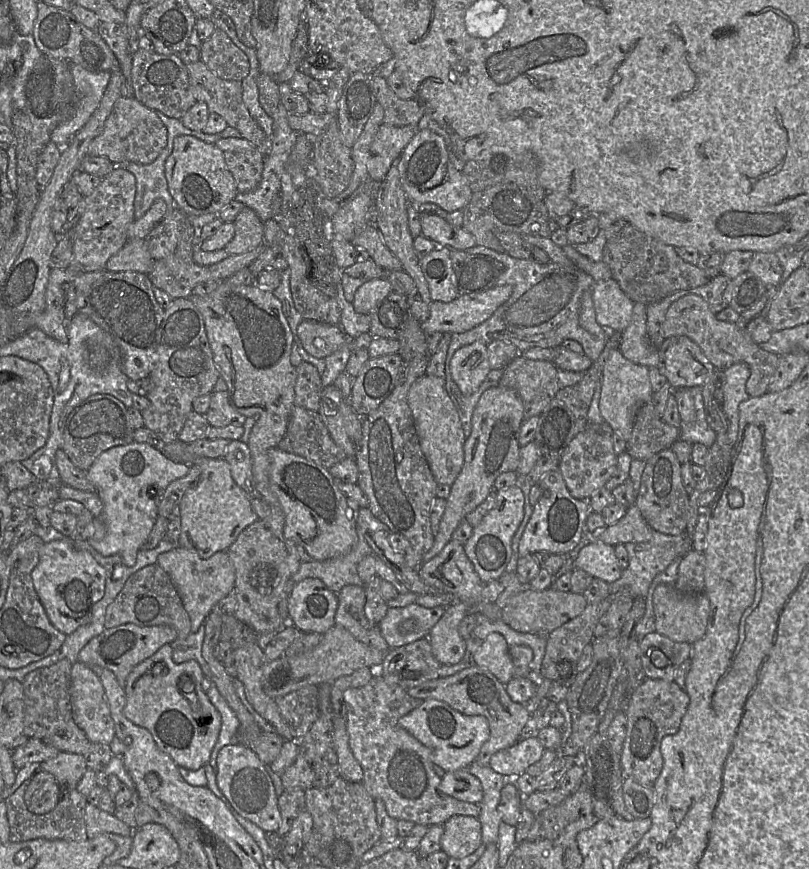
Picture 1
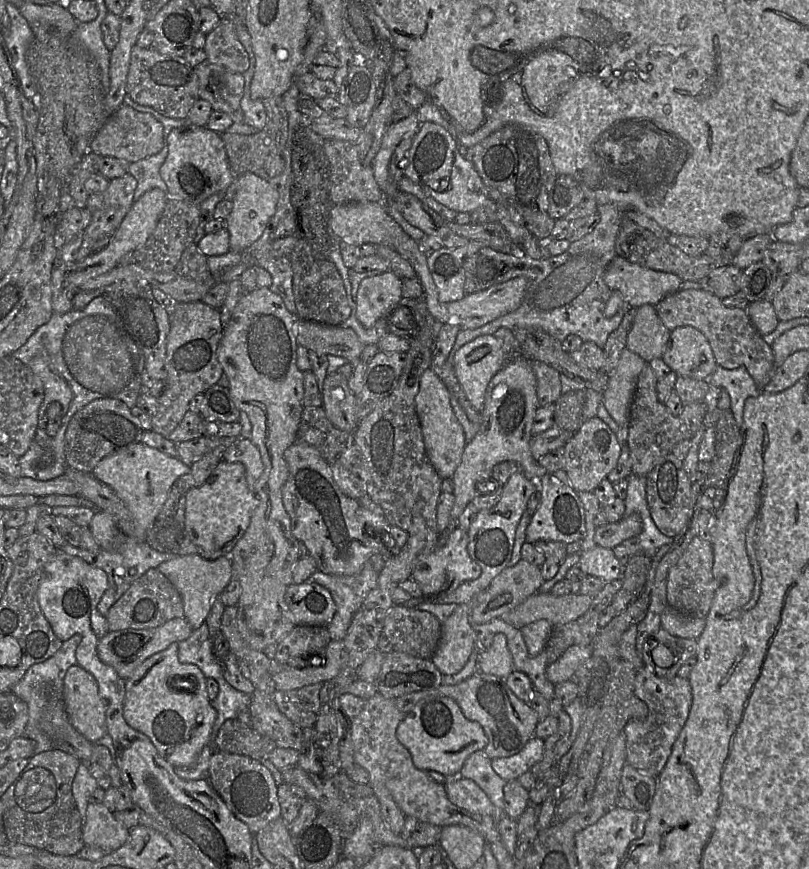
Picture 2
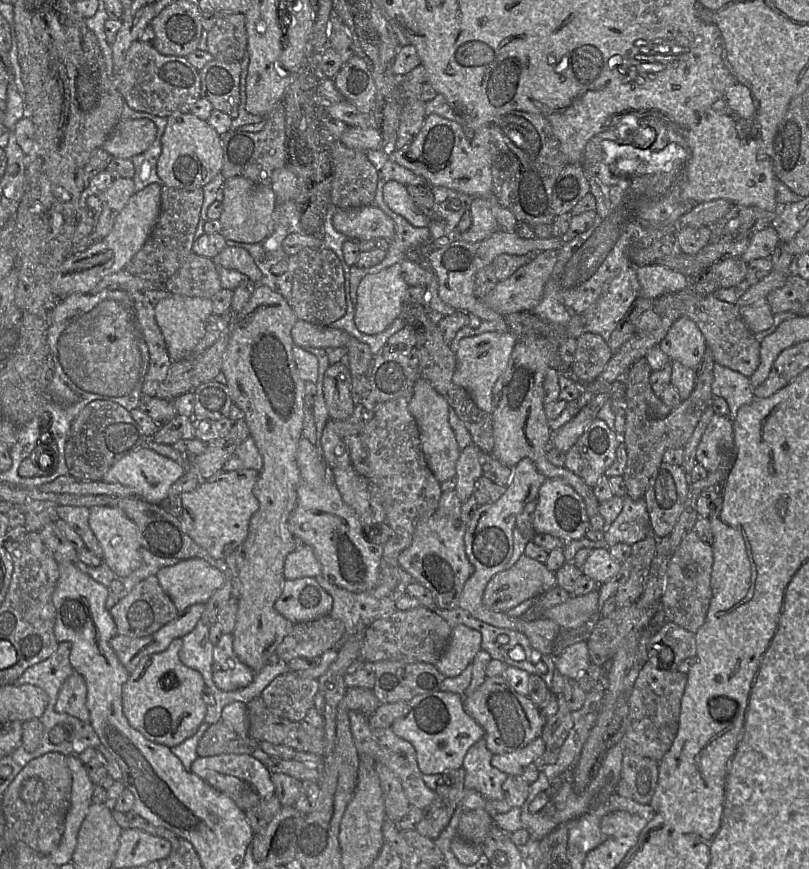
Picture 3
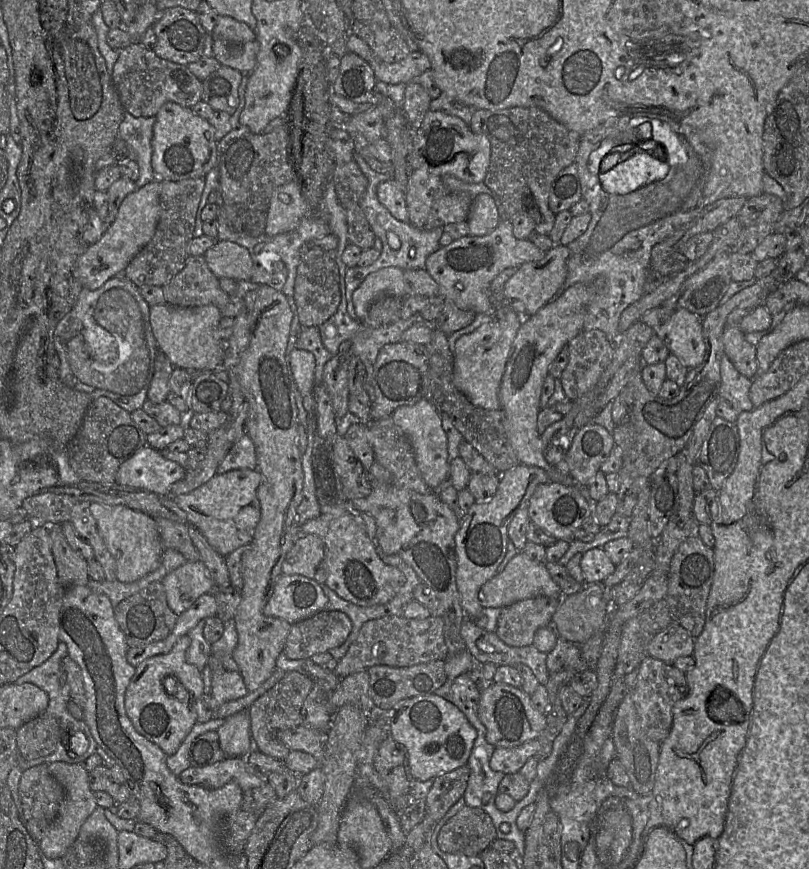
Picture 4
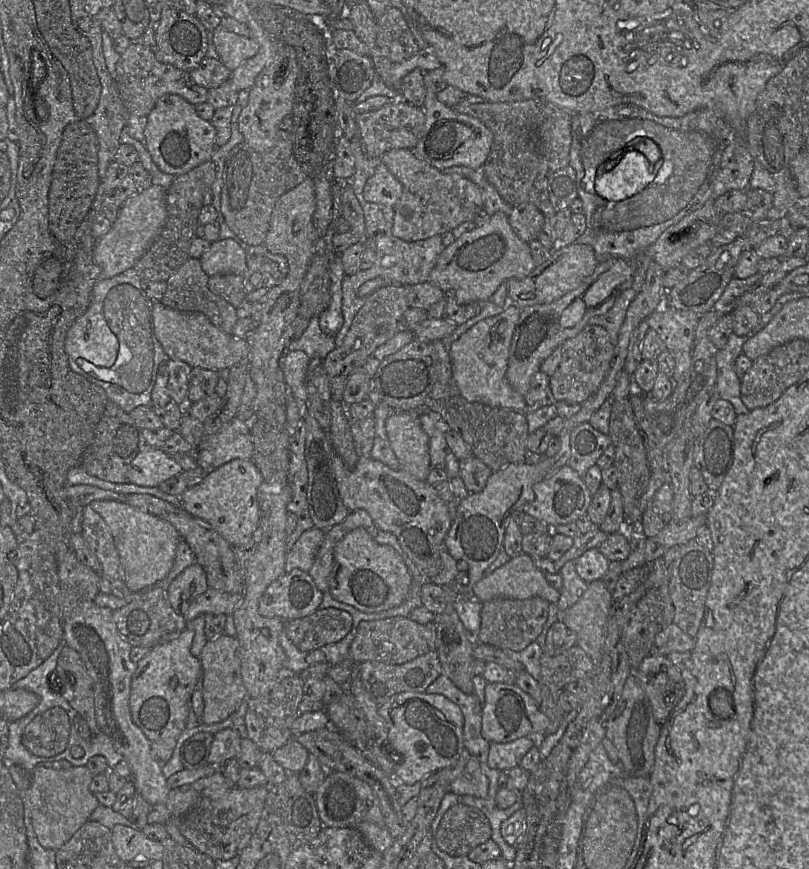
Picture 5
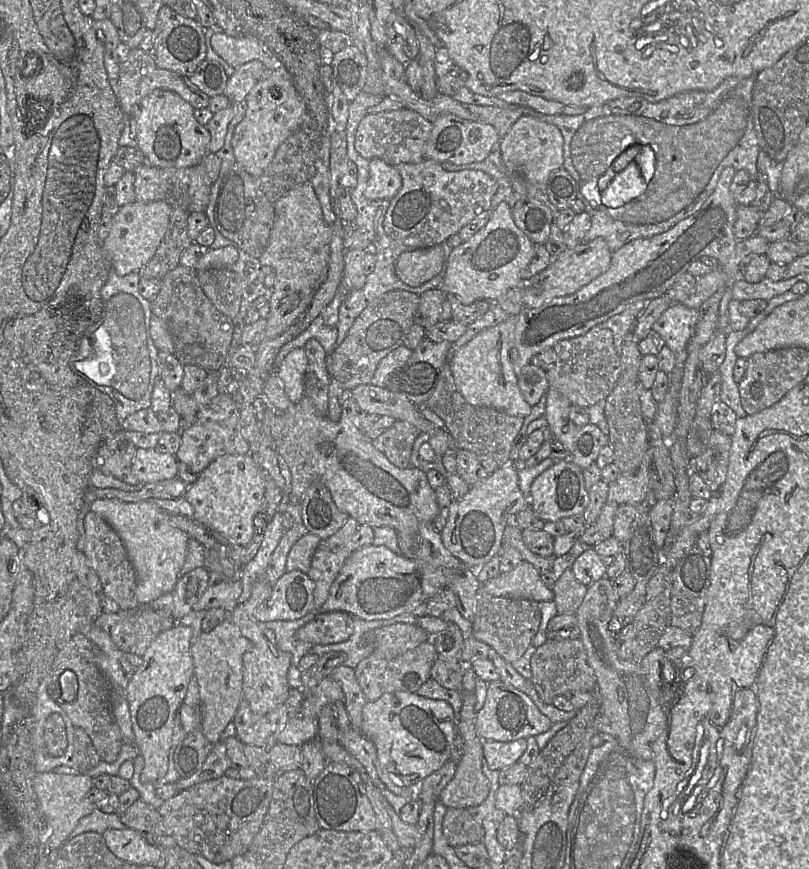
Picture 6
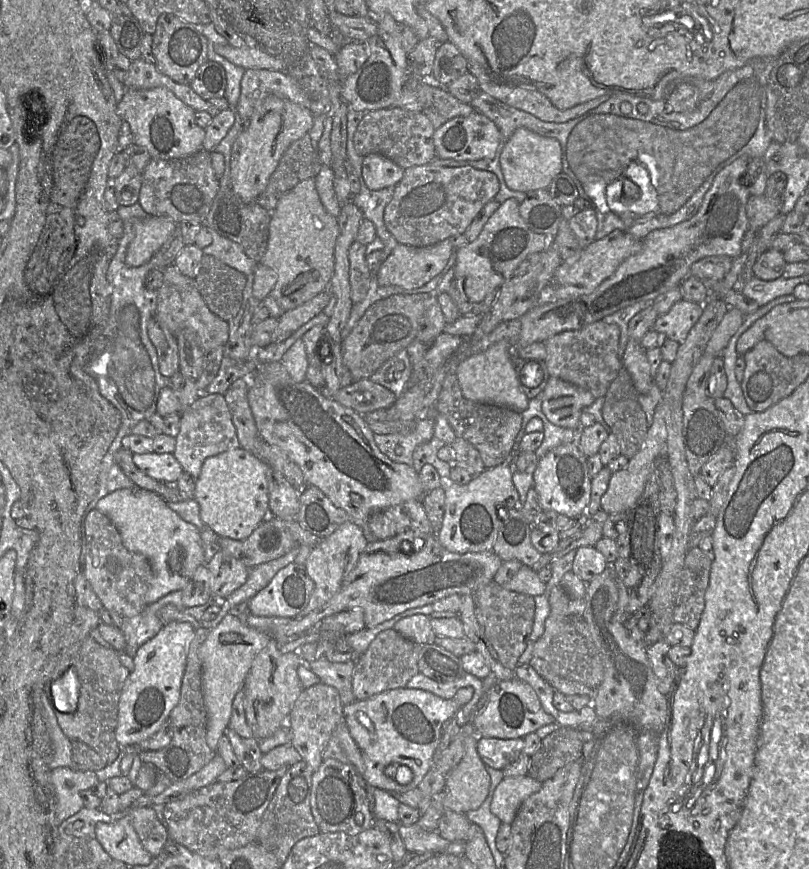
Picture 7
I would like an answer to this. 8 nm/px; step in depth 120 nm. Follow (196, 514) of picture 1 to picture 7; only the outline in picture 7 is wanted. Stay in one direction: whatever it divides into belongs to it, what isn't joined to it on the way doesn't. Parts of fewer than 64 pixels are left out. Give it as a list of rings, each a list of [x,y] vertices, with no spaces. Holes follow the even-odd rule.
[[[242,448],[230,449],[207,458],[196,479],[194,499],[200,507],[200,517],[206,527],[219,537],[245,540],[269,516],[268,483],[266,478],[267,463]]]

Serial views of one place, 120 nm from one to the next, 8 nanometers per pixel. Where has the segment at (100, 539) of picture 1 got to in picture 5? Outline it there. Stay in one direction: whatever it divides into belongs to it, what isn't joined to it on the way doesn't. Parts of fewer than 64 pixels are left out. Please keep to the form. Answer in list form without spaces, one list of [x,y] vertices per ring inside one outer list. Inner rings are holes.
[[[145,445],[132,460],[128,470],[128,483],[142,487],[159,485],[183,472],[175,459],[161,448]]]

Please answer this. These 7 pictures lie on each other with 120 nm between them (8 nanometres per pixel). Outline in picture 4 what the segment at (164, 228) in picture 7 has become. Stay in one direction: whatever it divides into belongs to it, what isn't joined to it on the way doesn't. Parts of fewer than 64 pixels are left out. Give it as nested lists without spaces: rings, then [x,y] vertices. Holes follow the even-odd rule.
[[[160,181],[150,182],[128,194],[107,231],[96,243],[88,246],[77,259],[73,268],[73,276],[82,284],[83,288],[95,290],[110,278],[123,275],[130,261],[153,237],[159,217]]]

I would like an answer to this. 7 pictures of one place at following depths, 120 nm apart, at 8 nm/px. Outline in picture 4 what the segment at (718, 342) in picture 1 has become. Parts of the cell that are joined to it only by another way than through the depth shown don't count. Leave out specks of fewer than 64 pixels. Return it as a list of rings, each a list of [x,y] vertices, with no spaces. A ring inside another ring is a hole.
[[[738,325],[725,326],[721,341],[724,354],[736,371],[748,379],[753,379],[757,371],[756,346],[746,340]]]

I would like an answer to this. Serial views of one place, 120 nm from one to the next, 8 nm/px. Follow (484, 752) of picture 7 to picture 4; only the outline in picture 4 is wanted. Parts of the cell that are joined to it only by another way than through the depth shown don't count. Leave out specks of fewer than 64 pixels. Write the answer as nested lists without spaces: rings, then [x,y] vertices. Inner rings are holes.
[[[536,739],[526,741],[516,747],[495,748],[489,760],[489,766],[493,771],[504,774],[519,772],[529,758],[536,756],[538,749],[539,743]]]

